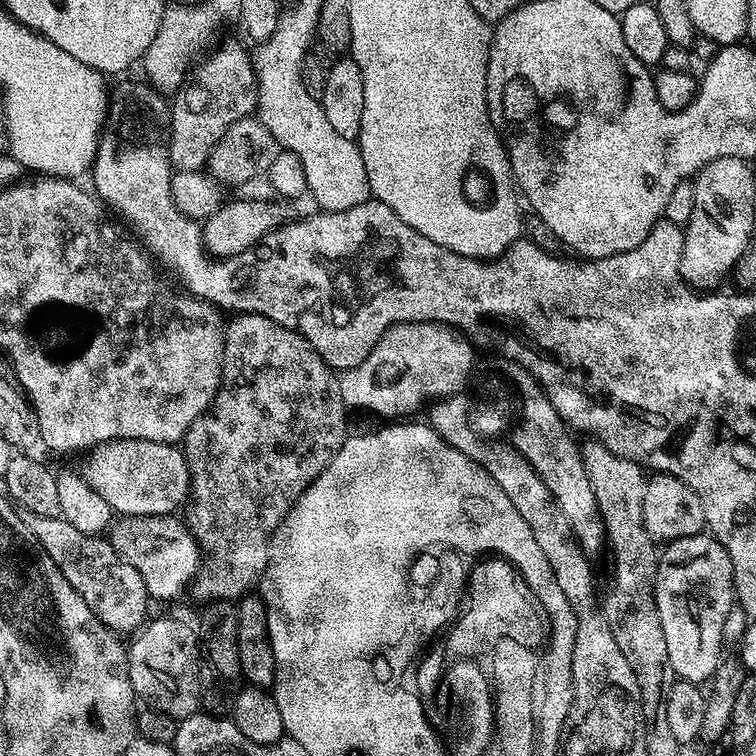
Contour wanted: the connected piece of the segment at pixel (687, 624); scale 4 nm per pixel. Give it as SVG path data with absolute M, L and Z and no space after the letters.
M710 534L672 541L658 556L656 601L658 602L658 618L662 618L662 631L666 638L666 654L670 654L673 677L698 685L711 681L715 668L722 659L720 648L725 647L722 638L722 625L726 623L726 614L730 614L730 610L734 607L732 567L724 547Z

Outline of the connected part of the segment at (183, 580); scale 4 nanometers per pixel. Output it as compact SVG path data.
M126 516L115 521L110 532L114 550L142 576L151 599L176 600L189 591L200 570L200 546L183 519L171 516Z

